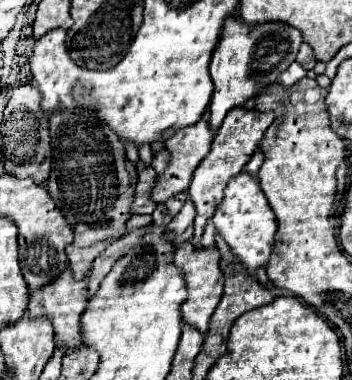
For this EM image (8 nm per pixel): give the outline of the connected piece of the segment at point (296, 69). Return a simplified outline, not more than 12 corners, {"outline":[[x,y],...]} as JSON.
{"outline":[[299,62],[281,74],[279,82],[289,88],[307,76]]}

